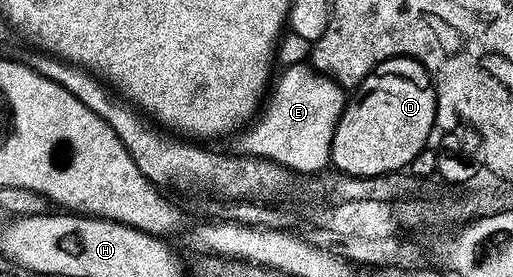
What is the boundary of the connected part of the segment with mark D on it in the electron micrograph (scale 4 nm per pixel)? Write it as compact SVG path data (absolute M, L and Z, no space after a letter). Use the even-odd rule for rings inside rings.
M394 56L383 64L377 65L372 75L365 77L359 87L350 93L343 113L333 130L331 164L339 167L344 177L368 177L387 175L410 169L413 158L428 147L431 131L436 131L435 84L427 73L427 68L408 56Z

